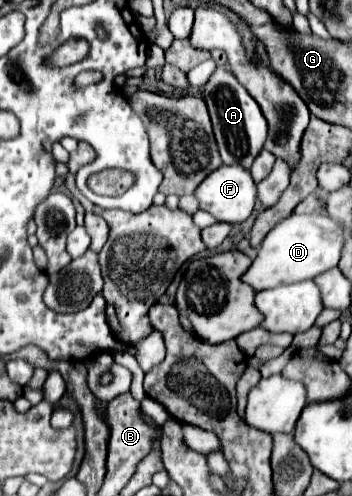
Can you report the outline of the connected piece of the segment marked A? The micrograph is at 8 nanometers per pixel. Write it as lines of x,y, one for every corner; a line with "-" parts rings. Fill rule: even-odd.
218,66
216,72
208,78
208,82
202,88
202,98
208,106
212,126
214,126
214,136
224,164
238,162
250,168
254,158
262,150
262,144
266,140
266,130
268,130
260,106
256,106
256,100
246,92
246,88
226,66

